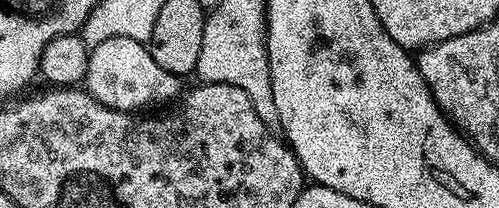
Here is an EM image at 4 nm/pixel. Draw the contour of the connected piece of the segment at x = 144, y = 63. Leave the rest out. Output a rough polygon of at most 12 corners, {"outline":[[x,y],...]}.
{"outline":[[106,38],[88,53],[86,91],[136,114],[181,95],[181,77],[145,41]]}

